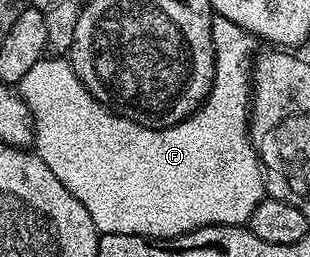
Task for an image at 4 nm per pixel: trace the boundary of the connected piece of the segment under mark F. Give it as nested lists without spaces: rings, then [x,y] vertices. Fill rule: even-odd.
[[[215,16],[212,23],[212,39],[214,40],[214,77],[210,80],[210,94],[202,102],[202,108],[198,109],[191,117],[185,117],[180,123],[169,125],[167,129],[152,129],[148,125],[138,125],[129,121],[121,113],[111,112],[107,106],[101,105],[98,100],[86,90],[80,83],[78,71],[71,65],[69,60],[58,55],[47,55],[20,79],[16,86],[16,92],[28,107],[30,117],[34,120],[33,148],[38,158],[46,164],[48,171],[84,203],[88,215],[92,215],[92,223],[98,228],[99,234],[123,233],[124,235],[136,235],[137,237],[149,237],[151,239],[165,239],[168,237],[179,237],[190,233],[194,229],[203,229],[209,225],[241,225],[245,226],[250,220],[252,211],[256,211],[258,204],[264,200],[264,170],[258,160],[257,153],[252,151],[250,135],[248,132],[248,114],[252,100],[252,58],[255,56],[255,38],[244,32],[239,25],[228,19]]]

